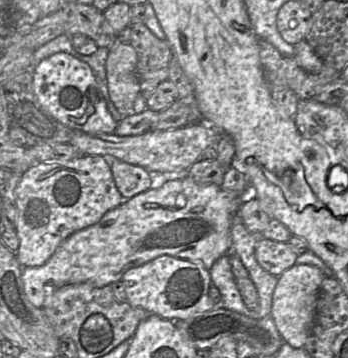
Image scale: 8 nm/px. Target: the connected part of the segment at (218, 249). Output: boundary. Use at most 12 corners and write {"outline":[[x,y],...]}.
{"outline":[[168,180],[22,267],[42,308],[170,255],[208,271],[244,194]]}

